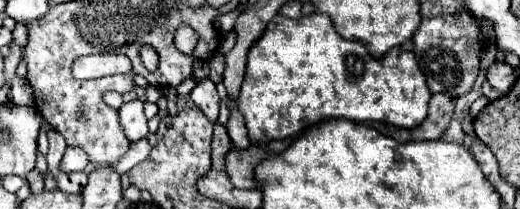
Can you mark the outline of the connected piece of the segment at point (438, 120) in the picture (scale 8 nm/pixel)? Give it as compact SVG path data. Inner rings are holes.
M433 94L429 100L429 114L425 122L413 130L401 130L390 127L383 122L376 122L373 127L381 134L392 134L397 142L411 142L411 140L439 140L445 128L453 118L455 102L447 94Z

